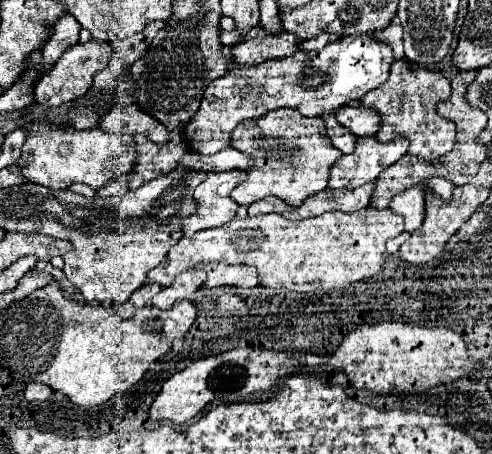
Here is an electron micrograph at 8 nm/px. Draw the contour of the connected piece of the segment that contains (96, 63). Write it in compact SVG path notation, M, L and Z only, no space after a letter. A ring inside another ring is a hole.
M90 39L88 43L78 43L74 47L70 47L62 59L50 69L50 73L44 73L38 81L36 81L36 87L34 87L34 97L38 103L42 105L48 105L48 107L58 107L66 101L72 101L80 95L84 95L92 83L92 77L94 73L106 69L108 61L112 57L112 47L110 43L106 41L96 41L96 39Z

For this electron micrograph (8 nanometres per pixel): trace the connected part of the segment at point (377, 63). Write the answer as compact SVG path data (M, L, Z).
M346 35L328 43L322 51L298 51L292 57L270 59L258 65L241 66L228 75L212 81L204 91L198 113L186 125L186 139L190 149L204 155L218 153L230 145L232 131L246 119L262 117L280 107L298 109L306 117L320 117L334 113L348 101L362 99L364 93L388 79L392 49L374 35Z

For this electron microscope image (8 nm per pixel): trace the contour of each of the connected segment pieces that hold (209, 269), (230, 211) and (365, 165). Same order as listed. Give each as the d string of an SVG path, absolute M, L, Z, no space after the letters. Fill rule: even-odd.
M208 263L200 265L206 273L206 285L218 287L218 285L238 285L238 287L256 287L258 285L258 273L254 267L248 265L228 265L228 263Z
M230 169L222 173L208 173L208 179L194 189L198 209L182 223L182 233L188 237L200 229L220 227L236 217L238 203L230 199L230 191L246 179L242 169Z
M376 137L358 139L356 151L350 155L342 155L340 161L332 165L328 187L360 187L372 179L376 179L386 167L402 159L408 151L408 139L394 139L388 143L378 141Z

